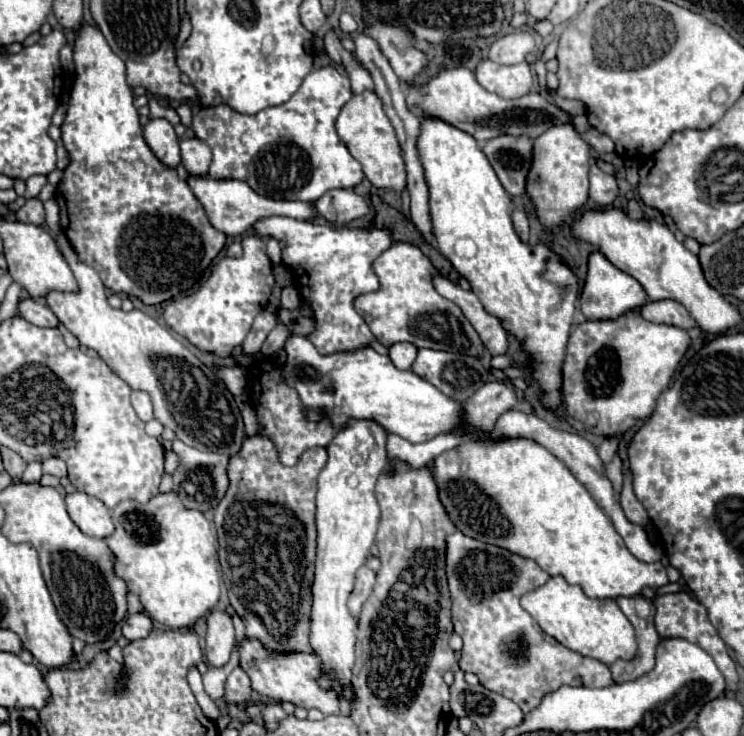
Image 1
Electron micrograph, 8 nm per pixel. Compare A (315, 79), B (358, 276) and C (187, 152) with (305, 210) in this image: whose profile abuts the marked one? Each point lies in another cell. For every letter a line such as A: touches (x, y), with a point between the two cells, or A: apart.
A: touches (259, 193)
B: touches (282, 215)
C: touches (198, 176)

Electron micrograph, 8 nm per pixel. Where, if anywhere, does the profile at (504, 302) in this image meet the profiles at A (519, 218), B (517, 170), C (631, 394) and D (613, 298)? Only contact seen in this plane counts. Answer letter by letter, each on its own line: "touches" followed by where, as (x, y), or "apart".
A: touches (514, 228)
B: touches (494, 170)
C: touches (562, 363)
D: touches (576, 301)

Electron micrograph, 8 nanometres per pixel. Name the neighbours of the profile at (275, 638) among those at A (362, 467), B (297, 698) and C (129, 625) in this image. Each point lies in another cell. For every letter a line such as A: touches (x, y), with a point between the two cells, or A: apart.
A: touches (315, 550)
B: touches (276, 652)
C: apart

